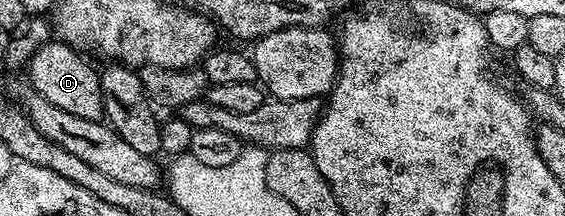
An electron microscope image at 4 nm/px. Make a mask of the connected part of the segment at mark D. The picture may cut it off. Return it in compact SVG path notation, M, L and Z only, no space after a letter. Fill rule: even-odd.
M51 41L43 45L32 57L28 68L29 86L40 93L52 105L65 109L68 113L76 113L76 117L101 120L102 115L102 81L97 70L93 71L85 63L83 56L73 47L61 41Z

